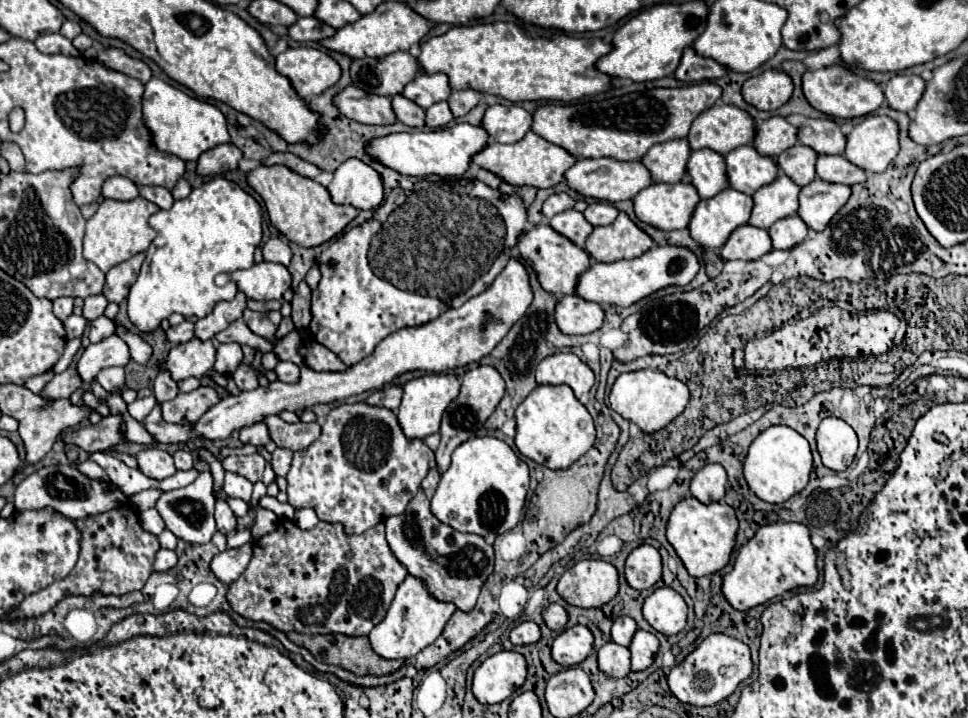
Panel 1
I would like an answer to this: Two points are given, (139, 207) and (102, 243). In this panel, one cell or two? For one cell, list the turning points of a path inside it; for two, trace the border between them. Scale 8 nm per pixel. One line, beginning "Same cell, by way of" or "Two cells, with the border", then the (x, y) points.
Same cell, by way of (123, 225)

